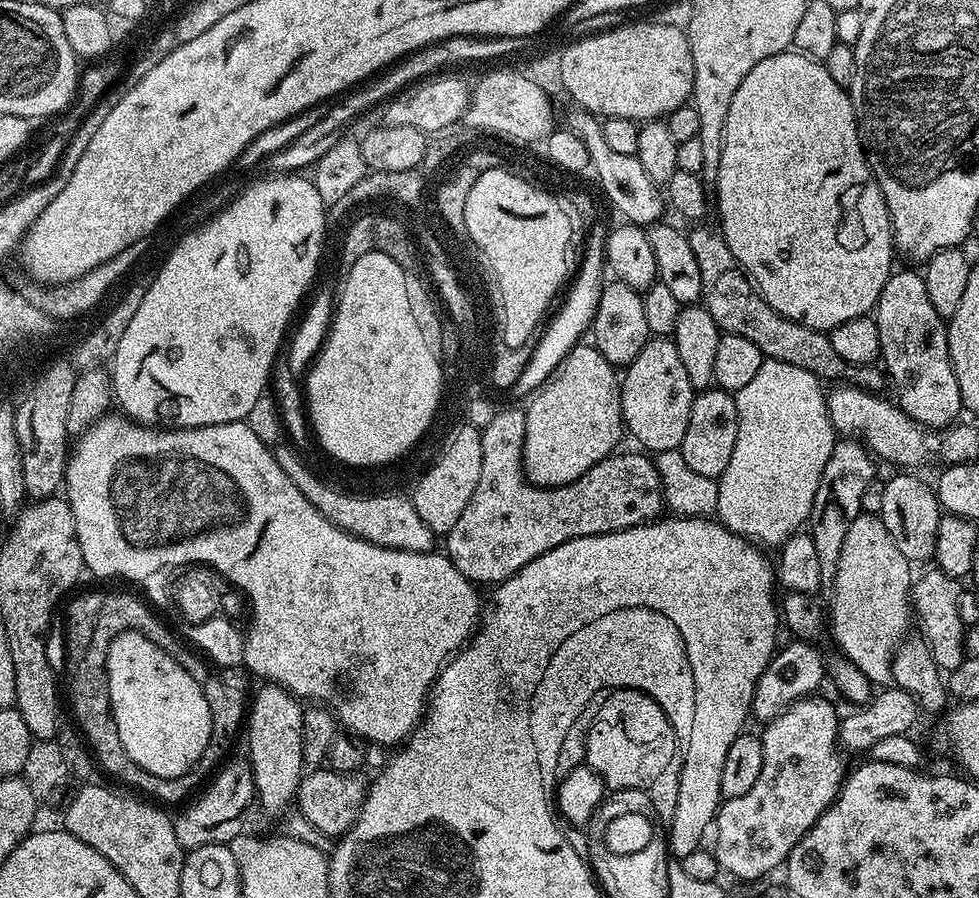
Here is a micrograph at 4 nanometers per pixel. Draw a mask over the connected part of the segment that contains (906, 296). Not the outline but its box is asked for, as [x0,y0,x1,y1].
[874,271,962,426]

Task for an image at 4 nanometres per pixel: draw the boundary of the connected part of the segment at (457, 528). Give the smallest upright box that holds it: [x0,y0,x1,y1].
[446,407,665,586]

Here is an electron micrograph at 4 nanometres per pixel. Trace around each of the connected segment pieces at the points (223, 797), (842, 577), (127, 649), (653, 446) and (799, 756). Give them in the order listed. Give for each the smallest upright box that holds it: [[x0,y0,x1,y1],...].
[[172,755,256,850],[824,514,914,686],[106,630,212,780],[618,336,694,454],[710,698,846,880]]

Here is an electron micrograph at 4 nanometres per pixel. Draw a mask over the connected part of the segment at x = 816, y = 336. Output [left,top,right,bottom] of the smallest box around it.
[687,228,848,379]

